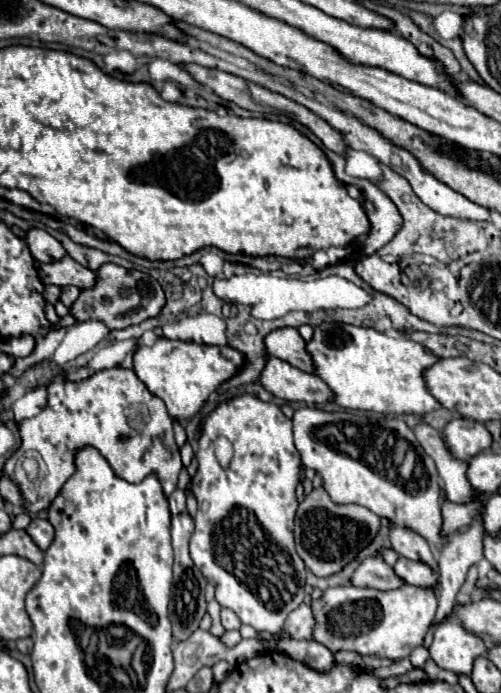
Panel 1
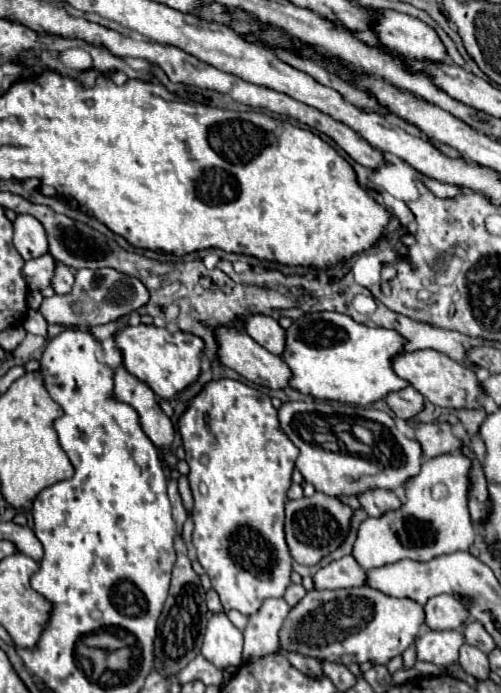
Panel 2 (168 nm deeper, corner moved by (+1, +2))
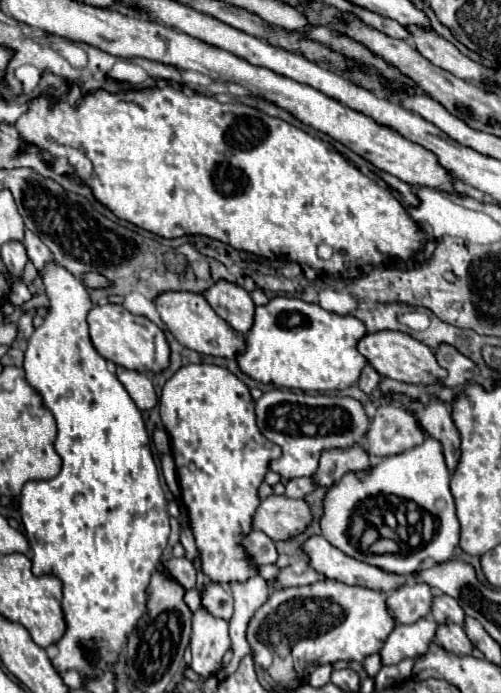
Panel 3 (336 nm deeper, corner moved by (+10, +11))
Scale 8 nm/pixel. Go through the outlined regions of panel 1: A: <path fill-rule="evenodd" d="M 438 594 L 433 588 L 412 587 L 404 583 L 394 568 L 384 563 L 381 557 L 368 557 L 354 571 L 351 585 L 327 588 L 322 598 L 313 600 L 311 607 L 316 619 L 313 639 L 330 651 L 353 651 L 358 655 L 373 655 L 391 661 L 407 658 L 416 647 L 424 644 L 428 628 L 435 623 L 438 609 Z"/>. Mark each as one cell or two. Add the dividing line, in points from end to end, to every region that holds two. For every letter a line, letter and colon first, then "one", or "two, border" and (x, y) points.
A: two, border (351, 585), (372, 587), (380, 590), (394, 589), (404, 585)

